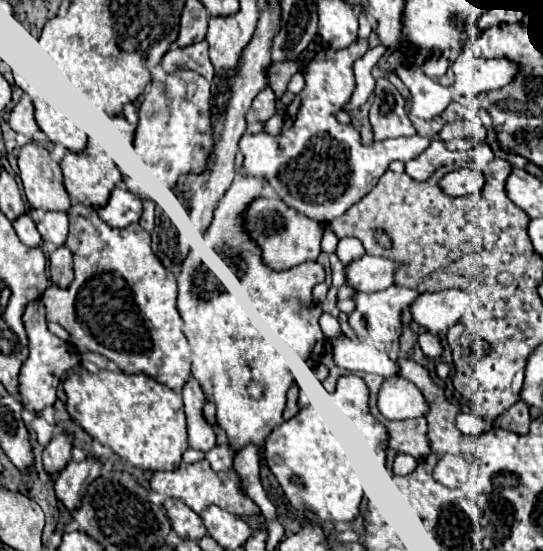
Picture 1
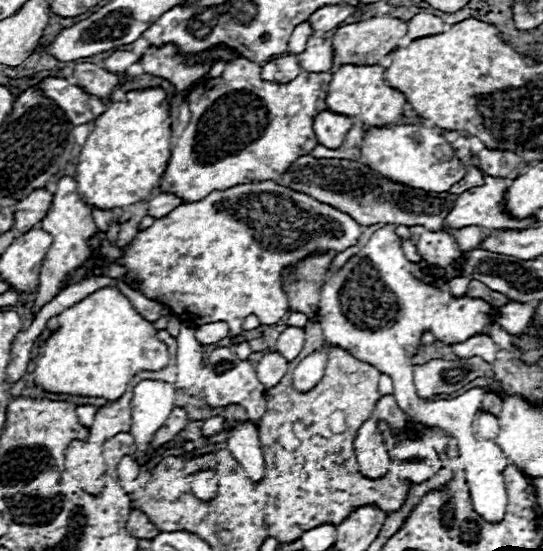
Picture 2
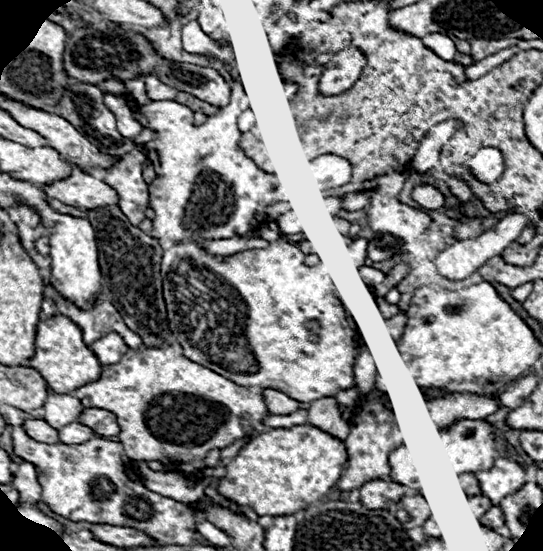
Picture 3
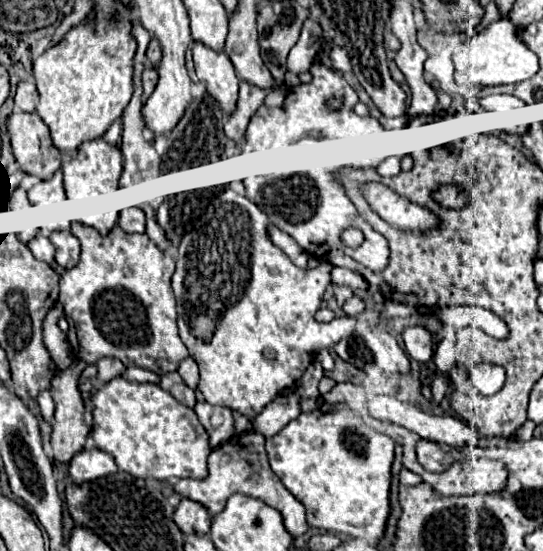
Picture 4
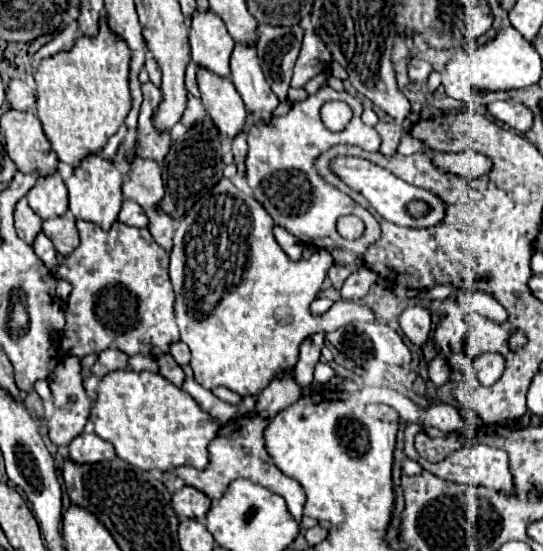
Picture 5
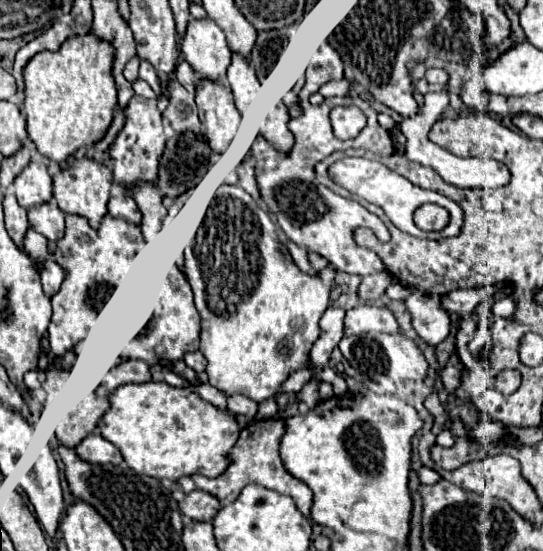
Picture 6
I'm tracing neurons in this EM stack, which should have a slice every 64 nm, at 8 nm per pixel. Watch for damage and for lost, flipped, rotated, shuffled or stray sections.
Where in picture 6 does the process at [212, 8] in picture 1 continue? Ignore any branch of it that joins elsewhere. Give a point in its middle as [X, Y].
[204, 48]

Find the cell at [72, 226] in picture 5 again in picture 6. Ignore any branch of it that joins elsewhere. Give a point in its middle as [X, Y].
[49, 220]

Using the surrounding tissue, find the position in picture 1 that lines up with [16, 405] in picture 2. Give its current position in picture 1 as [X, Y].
[375, 547]

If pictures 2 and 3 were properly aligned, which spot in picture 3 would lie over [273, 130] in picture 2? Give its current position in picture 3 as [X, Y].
[151, 387]

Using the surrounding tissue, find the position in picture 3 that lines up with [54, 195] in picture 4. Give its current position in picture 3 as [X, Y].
[59, 401]

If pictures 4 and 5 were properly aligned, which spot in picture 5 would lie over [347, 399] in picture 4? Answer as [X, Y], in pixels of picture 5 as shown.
[345, 388]

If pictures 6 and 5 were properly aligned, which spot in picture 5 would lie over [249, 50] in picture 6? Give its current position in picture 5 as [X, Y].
[257, 55]

